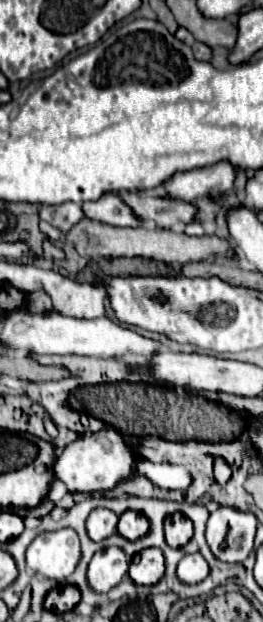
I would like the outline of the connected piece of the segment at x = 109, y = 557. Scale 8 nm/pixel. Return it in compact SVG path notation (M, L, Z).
M111 546L93 556L87 570L87 578L93 590L109 592L127 576L127 570L129 570L129 560L125 552L117 546Z

